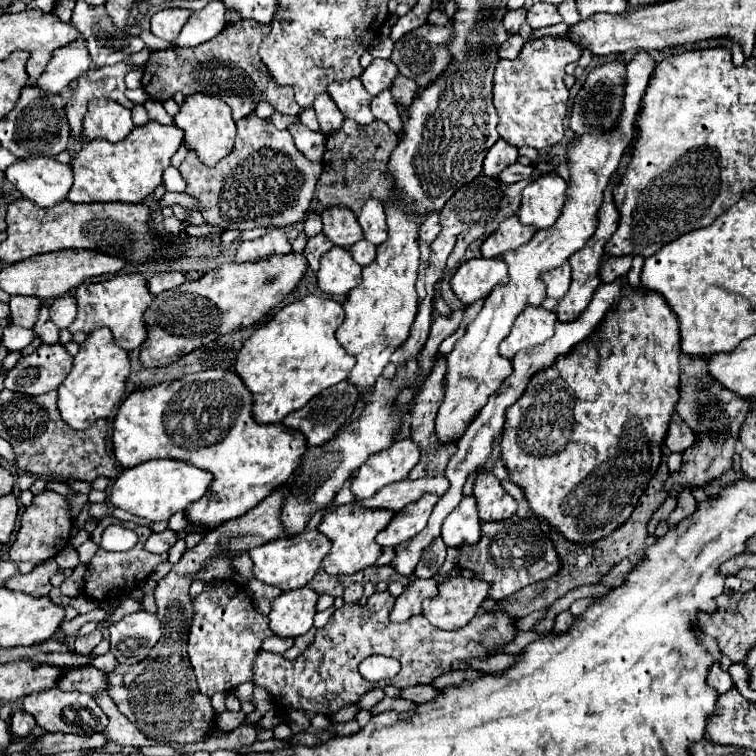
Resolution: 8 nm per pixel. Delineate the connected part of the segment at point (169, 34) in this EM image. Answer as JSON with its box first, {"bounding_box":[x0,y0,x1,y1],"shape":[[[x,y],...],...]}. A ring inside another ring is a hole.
{"bounding_box":[151,8,191,40],"shape":[[[169,8],[161,10],[151,18],[151,32],[165,40],[175,40],[187,18],[191,16],[191,10],[183,8]]]}

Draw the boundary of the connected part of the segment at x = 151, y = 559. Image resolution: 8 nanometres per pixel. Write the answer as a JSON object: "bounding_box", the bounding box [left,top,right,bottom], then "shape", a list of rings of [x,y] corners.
{"bounding_box":[83,516,167,600],"shape":[[[105,516],[97,522],[95,530],[91,532],[91,540],[95,544],[99,544],[103,530],[111,524],[121,524],[125,528],[135,530],[139,534],[139,542],[127,552],[107,552],[103,548],[97,550],[97,554],[89,562],[89,570],[85,572],[85,582],[83,582],[83,594],[91,600],[115,600],[115,598],[121,598],[121,596],[129,596],[133,590],[137,590],[147,580],[147,576],[155,570],[157,564],[167,562],[167,554],[151,554],[151,552],[145,550],[145,540],[151,536],[151,530],[147,526],[139,526],[139,524],[133,524],[133,522],[121,522],[113,516]]]}

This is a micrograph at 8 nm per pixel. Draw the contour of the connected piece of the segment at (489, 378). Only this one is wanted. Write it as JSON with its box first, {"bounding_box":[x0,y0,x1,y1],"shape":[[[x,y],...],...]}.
{"bounding_box":[435,52,655,442],"shape":[[[647,52],[637,54],[627,64],[627,74],[625,74],[627,86],[625,86],[625,98],[623,98],[623,116],[619,116],[619,130],[615,130],[615,134],[607,134],[607,138],[587,136],[587,138],[579,138],[579,142],[573,140],[567,146],[567,158],[571,164],[571,182],[567,188],[567,200],[565,200],[561,216],[551,228],[537,230],[535,236],[527,244],[501,256],[507,264],[509,282],[505,286],[497,286],[497,290],[493,290],[485,298],[481,312],[467,326],[465,336],[457,340],[455,348],[447,356],[445,398],[437,412],[437,422],[435,422],[439,440],[443,442],[459,440],[463,436],[463,430],[467,430],[467,426],[471,424],[473,416],[487,404],[487,398],[511,374],[511,362],[499,354],[499,344],[509,334],[515,318],[527,306],[539,306],[543,302],[545,286],[539,274],[567,262],[567,258],[575,254],[577,250],[581,250],[587,244],[587,240],[595,234],[597,214],[603,204],[603,192],[609,184],[611,174],[619,166],[619,158],[623,156],[623,150],[629,146],[633,138],[633,120],[637,118],[637,112],[641,108],[641,98],[645,94],[645,88],[653,70],[655,70],[655,60]]]}

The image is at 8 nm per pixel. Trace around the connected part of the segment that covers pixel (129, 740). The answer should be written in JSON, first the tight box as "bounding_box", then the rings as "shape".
{"bounding_box":[95,692,155,748],"shape":[[[97,692],[95,702],[99,702],[99,706],[105,710],[105,714],[109,716],[109,724],[103,730],[103,734],[107,736],[109,742],[117,744],[117,746],[133,746],[133,748],[141,748],[141,746],[151,746],[155,744],[153,740],[145,738],[115,706],[115,702],[109,698],[107,692]]]}

